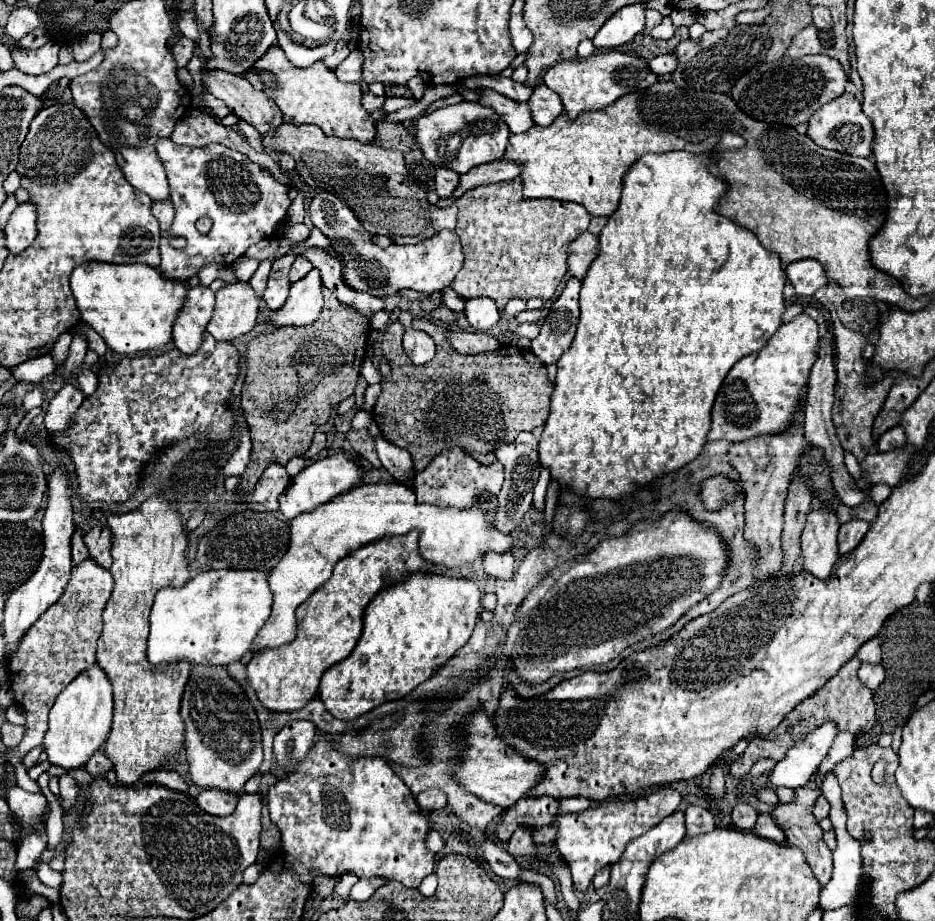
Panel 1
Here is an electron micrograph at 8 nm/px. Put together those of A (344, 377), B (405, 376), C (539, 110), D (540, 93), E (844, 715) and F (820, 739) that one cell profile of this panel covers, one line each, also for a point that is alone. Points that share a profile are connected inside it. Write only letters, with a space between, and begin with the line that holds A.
A
B
C D
E
F

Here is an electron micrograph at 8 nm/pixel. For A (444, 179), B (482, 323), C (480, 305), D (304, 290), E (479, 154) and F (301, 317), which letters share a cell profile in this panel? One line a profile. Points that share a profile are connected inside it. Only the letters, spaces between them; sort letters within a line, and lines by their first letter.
A
B C
D F
E

